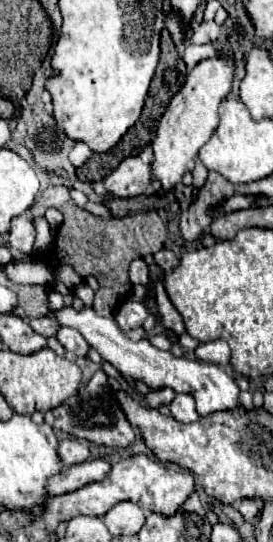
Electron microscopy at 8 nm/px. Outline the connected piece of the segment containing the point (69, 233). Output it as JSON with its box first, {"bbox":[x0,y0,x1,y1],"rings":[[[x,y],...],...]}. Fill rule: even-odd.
{"bbox":[31,186,167,316],"rings":[[[53,186],[47,188],[31,208],[59,208],[65,216],[63,224],[57,230],[55,236],[55,248],[53,248],[53,260],[59,264],[71,264],[79,276],[95,276],[99,282],[99,290],[95,292],[95,312],[101,316],[113,316],[113,308],[117,304],[117,298],[125,298],[131,292],[129,282],[129,264],[135,260],[135,256],[147,256],[155,254],[163,248],[167,240],[167,228],[159,214],[155,210],[143,212],[131,218],[115,220],[115,218],[99,218],[91,212],[83,212],[71,196],[65,186]],[[77,212],[77,218],[73,214]],[[97,224],[97,228],[95,228]],[[91,228],[91,230],[89,230]]]}

